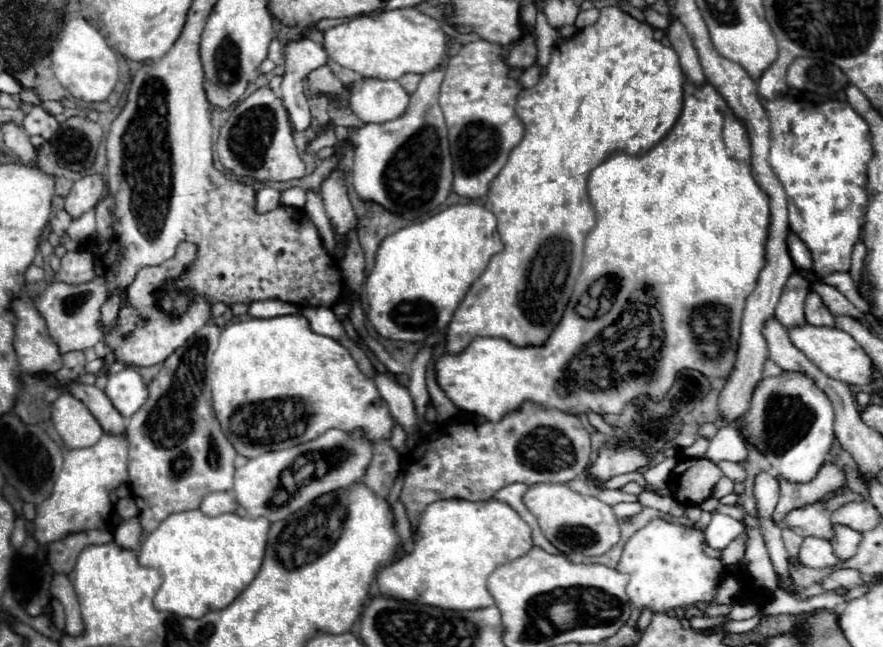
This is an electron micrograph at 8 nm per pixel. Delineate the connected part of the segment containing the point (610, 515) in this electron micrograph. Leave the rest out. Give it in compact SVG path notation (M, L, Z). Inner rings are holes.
M534 484L528 488L522 500L538 518L544 536L564 554L580 552L584 556L600 556L608 552L620 538L618 520L612 508L594 496L574 492L568 484Z

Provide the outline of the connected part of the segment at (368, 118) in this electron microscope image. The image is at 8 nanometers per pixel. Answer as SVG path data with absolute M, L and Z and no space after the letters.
M364 78L346 84L346 90L350 92L346 106L362 122L386 122L406 112L408 94L396 80Z

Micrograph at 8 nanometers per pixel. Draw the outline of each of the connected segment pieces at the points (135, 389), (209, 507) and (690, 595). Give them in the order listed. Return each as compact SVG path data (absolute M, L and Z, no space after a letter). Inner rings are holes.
M124 368L116 374L110 374L104 392L110 398L110 402L114 404L114 408L124 418L132 416L148 398L148 390L146 390L140 374L132 368Z
M230 492L206 494L202 498L202 504L200 504L200 510L206 516L220 516L220 514L226 514L226 512L236 512L236 508L238 508L238 504L236 504L236 500Z
M660 518L650 520L624 544L622 558L616 566L618 572L630 576L626 584L630 602L638 610L650 608L652 612L666 612L674 608L692 608L696 602L714 600L724 564L718 558L710 558L704 548L706 540L702 528L672 524Z

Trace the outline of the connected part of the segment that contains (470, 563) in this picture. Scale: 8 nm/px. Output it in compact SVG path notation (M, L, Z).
M438 500L432 502L418 524L420 540L414 542L412 554L405 554L390 566L382 568L378 574L378 588L386 596L398 596L398 600L414 600L418 604L430 604L448 610L478 610L494 604L492 596L486 592L488 576L502 564L524 556L532 550L532 530L518 516L514 508L500 500L468 502L468 500Z

